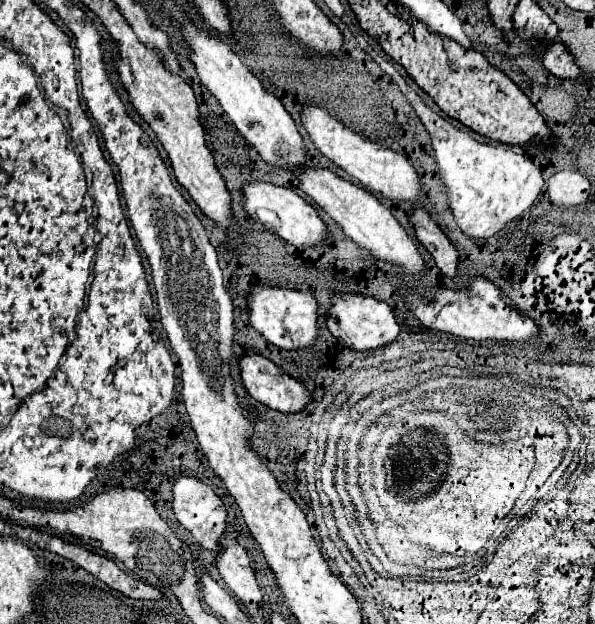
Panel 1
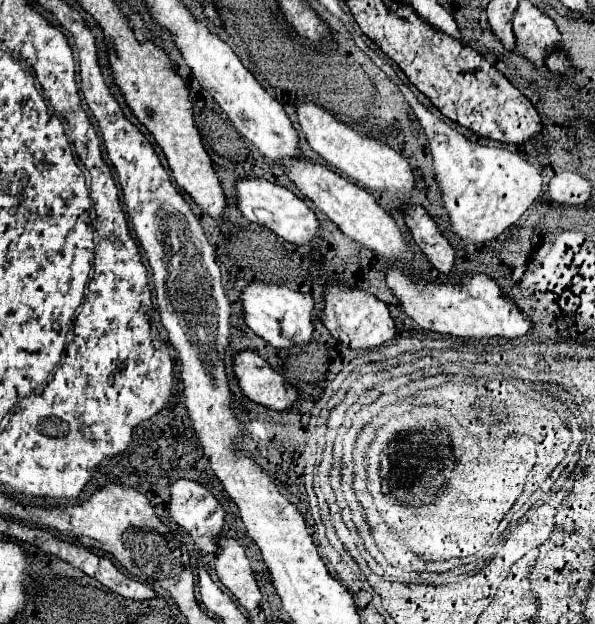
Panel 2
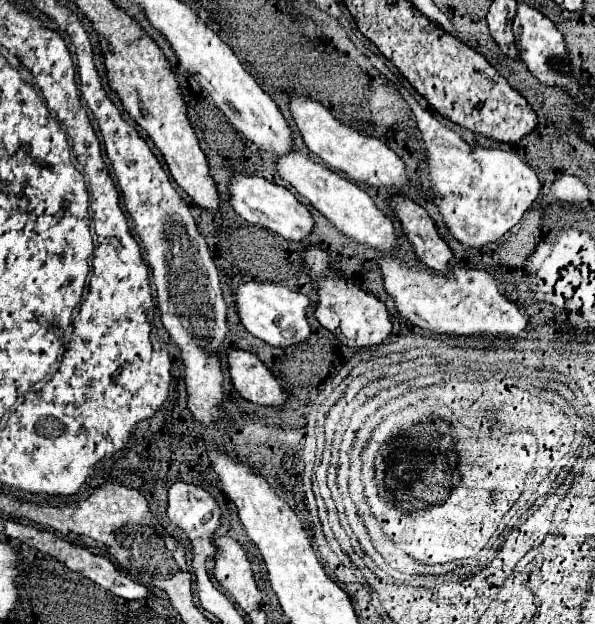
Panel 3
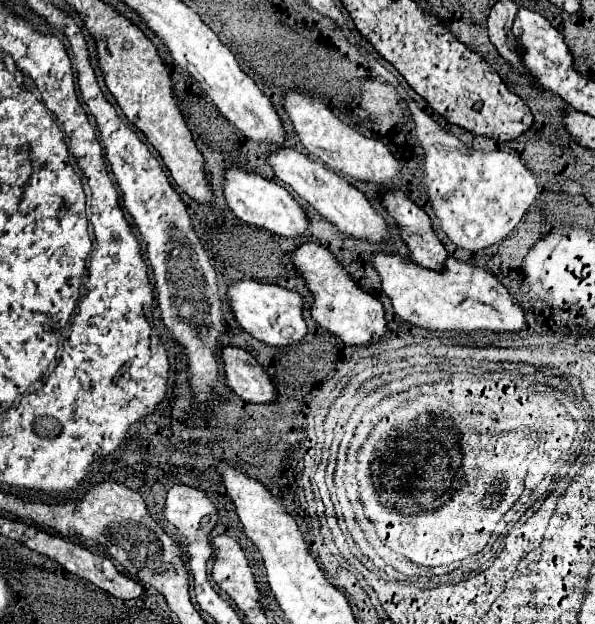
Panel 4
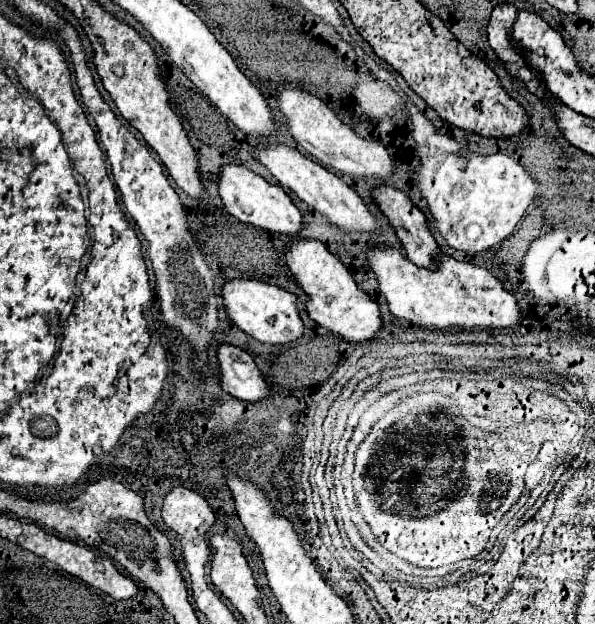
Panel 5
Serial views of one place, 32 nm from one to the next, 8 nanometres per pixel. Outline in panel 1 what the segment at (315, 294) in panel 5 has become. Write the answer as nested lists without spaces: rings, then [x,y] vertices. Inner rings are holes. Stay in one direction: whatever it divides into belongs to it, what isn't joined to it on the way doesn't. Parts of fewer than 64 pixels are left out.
[[[362,294],[334,296],[332,298],[332,308],[330,308],[330,318],[328,318],[326,326],[340,342],[344,342],[348,348],[358,350],[358,352],[388,346],[402,332],[394,310],[386,302],[380,302],[372,296],[362,296]]]

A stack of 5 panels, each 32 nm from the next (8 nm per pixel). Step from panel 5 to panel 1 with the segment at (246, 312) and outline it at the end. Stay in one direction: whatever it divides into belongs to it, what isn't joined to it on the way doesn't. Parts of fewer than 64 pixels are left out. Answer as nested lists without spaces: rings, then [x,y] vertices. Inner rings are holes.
[[[252,288],[248,298],[250,324],[274,346],[282,350],[312,348],[318,340],[318,302],[310,292],[290,288]]]

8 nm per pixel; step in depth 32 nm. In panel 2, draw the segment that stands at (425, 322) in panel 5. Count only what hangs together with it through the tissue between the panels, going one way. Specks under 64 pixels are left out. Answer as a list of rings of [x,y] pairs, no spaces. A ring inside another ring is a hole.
[[[396,266],[386,270],[386,282],[398,296],[402,310],[426,330],[440,334],[458,334],[462,338],[514,338],[532,332],[532,322],[516,308],[516,304],[502,294],[500,286],[486,274],[462,276],[458,284],[432,284],[414,280]]]

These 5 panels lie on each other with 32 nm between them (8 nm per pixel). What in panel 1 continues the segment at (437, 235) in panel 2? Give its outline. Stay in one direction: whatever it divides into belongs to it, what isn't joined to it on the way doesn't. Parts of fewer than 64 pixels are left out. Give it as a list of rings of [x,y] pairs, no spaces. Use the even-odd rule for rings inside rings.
[[[416,208],[410,216],[410,222],[414,222],[416,238],[434,256],[440,272],[448,278],[456,278],[458,266],[460,266],[460,252],[446,238],[446,234],[440,230],[440,226],[428,216],[428,212],[424,208]]]

